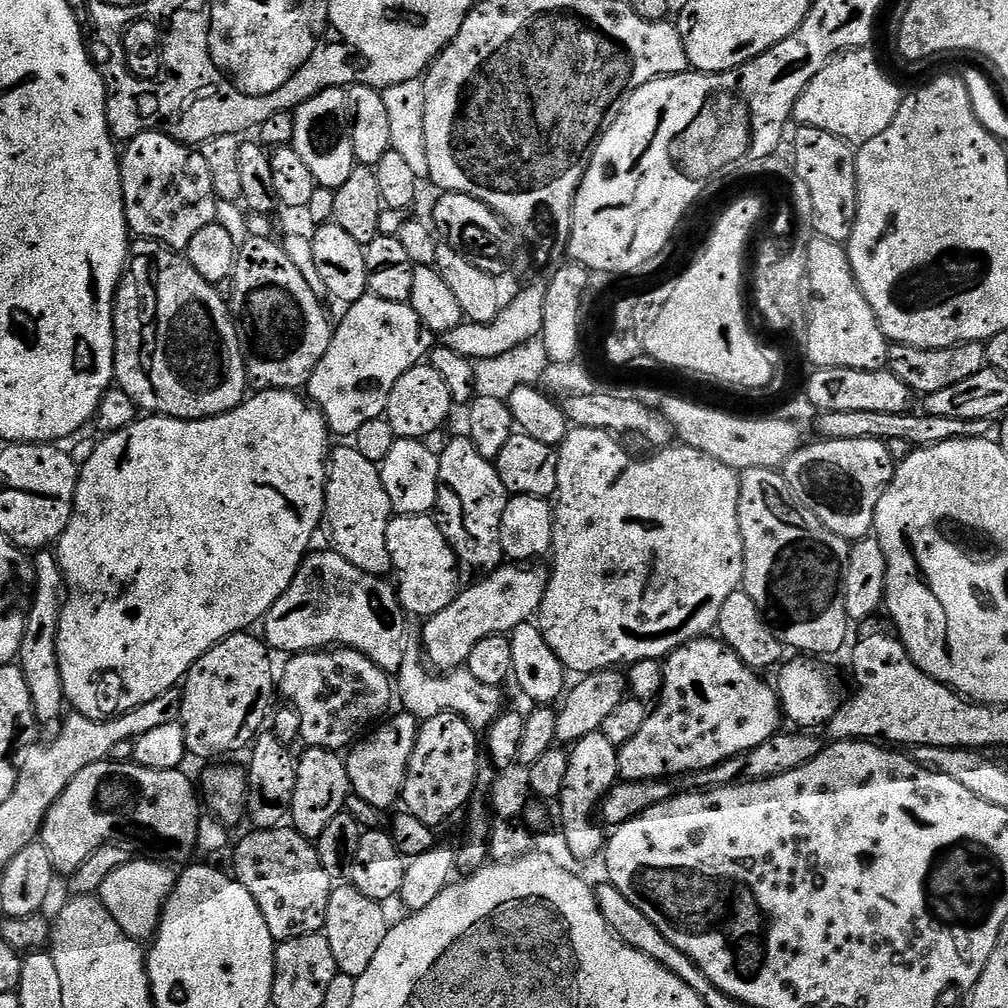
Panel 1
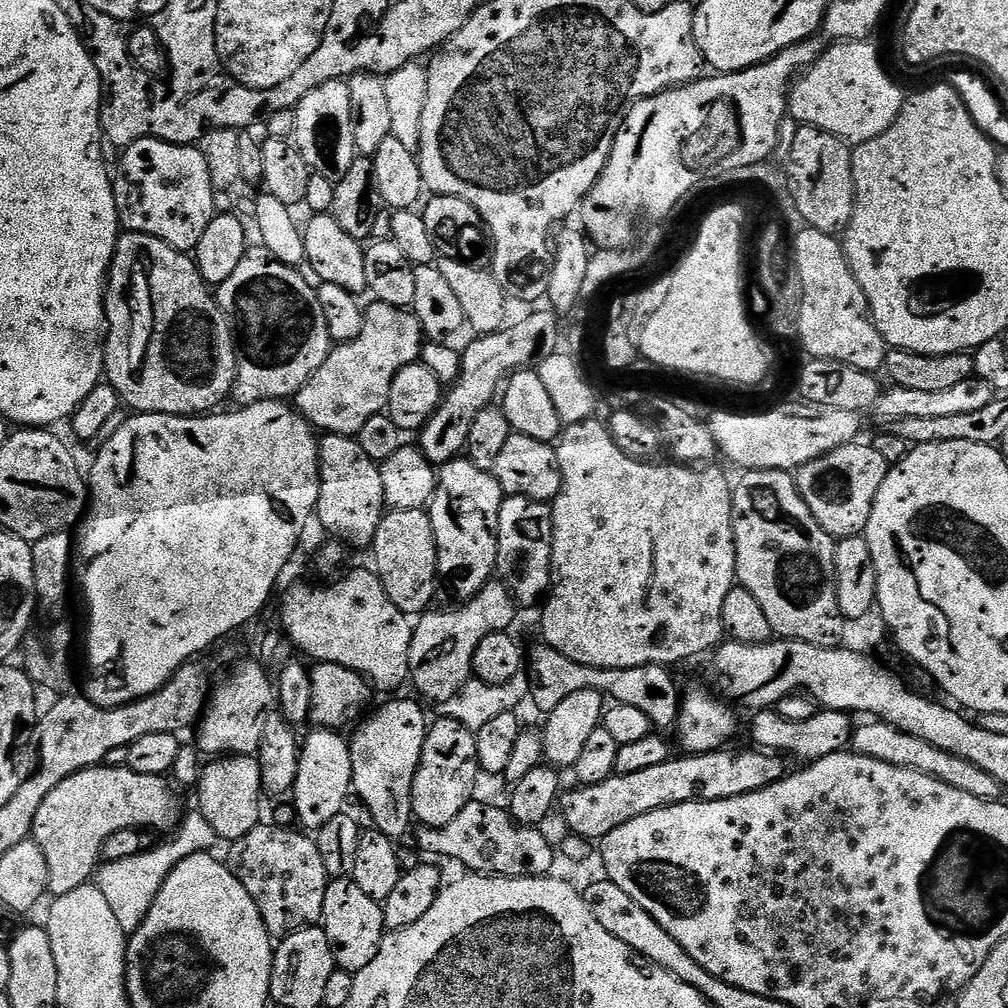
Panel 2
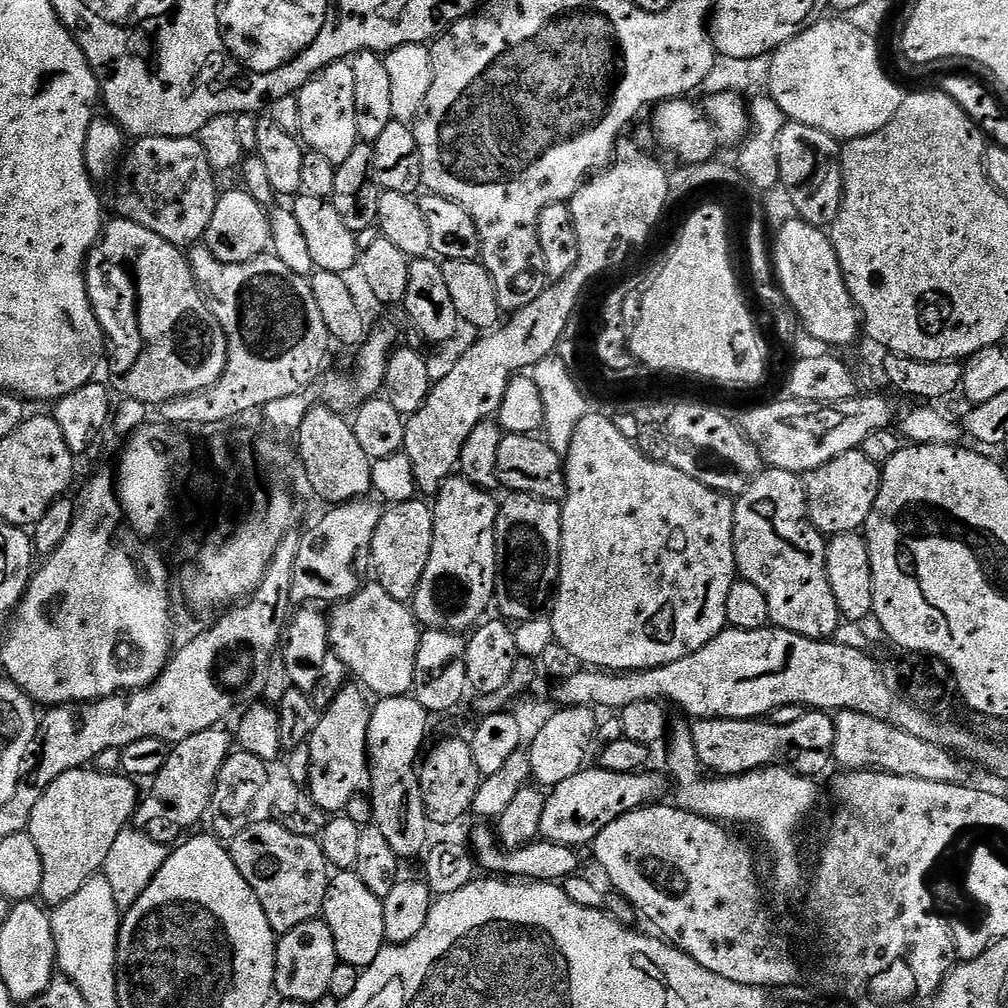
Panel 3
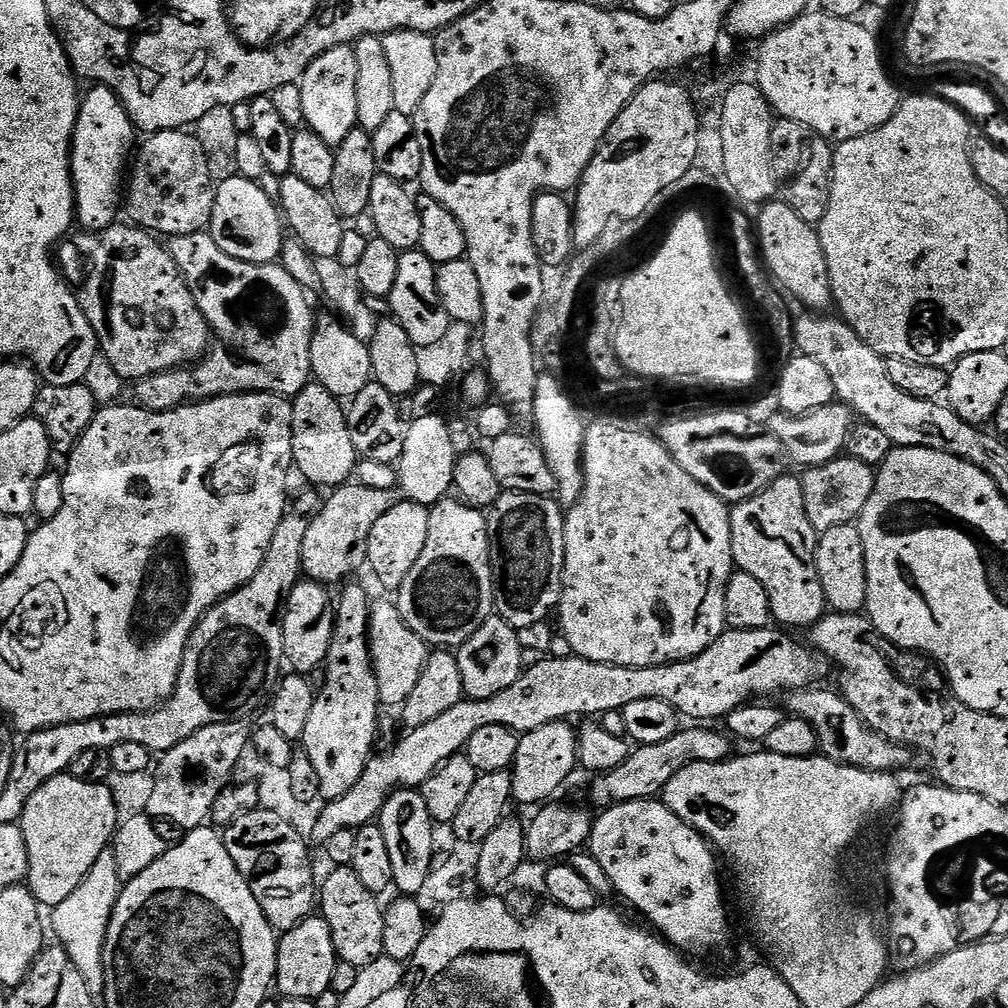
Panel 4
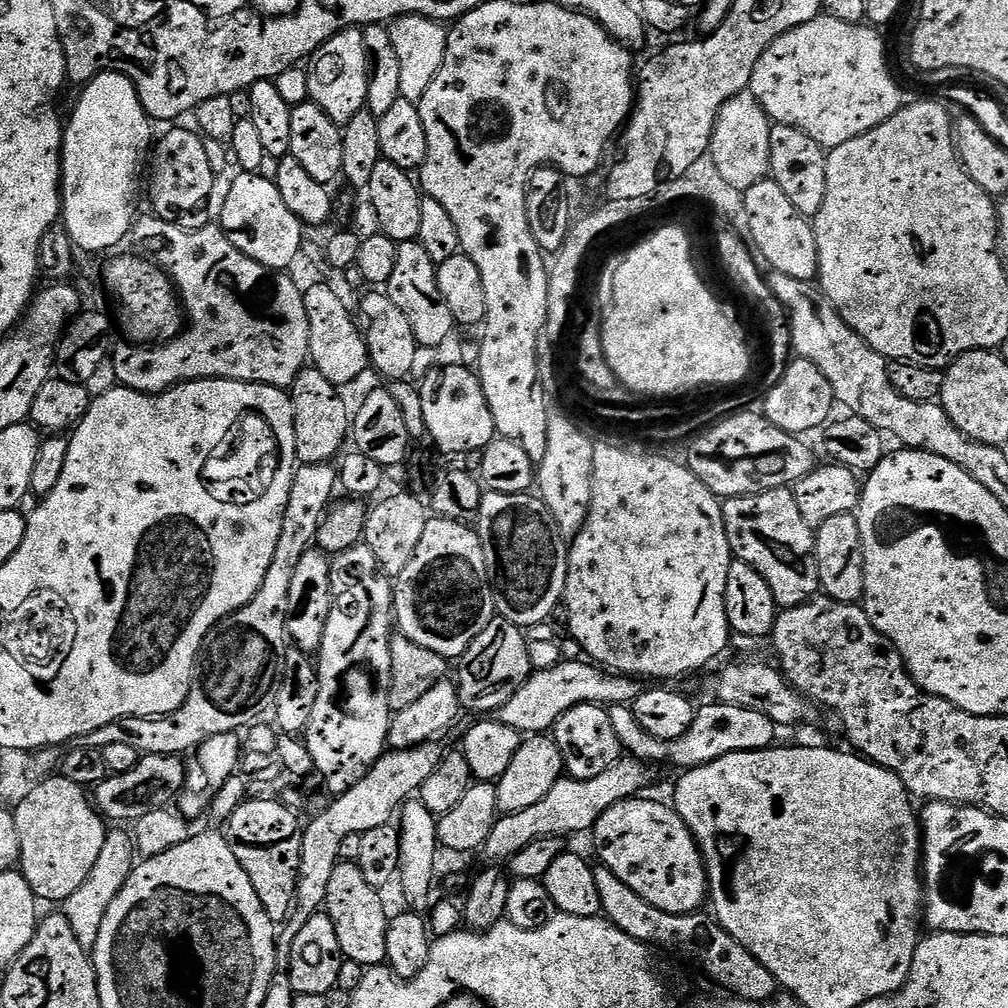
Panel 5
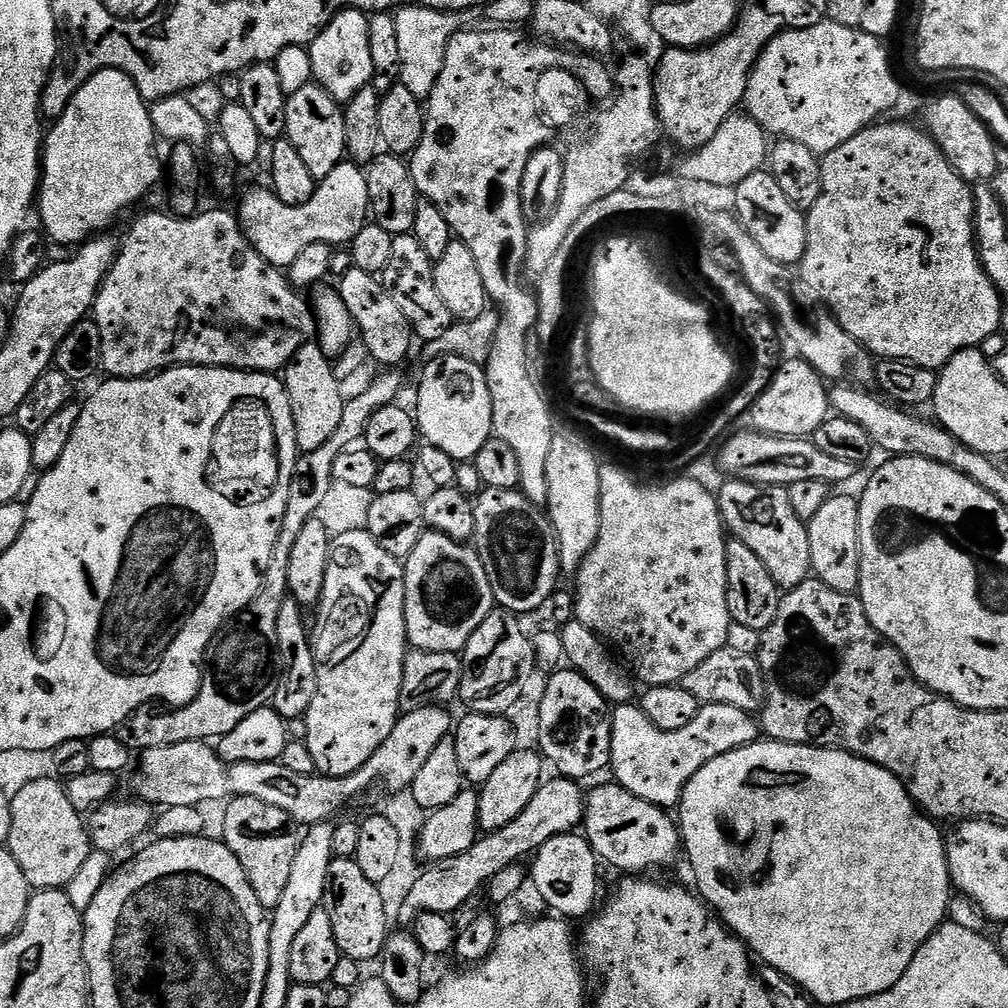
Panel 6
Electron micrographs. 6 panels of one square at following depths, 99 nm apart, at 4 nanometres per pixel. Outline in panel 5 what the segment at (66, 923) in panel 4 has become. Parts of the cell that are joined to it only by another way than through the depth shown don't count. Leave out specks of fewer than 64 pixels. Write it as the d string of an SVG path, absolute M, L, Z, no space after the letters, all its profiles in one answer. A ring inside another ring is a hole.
M116 826L108 831L106 842L102 842L102 851L98 853L98 862L94 862L94 870L90 870L90 878L86 878L86 882L82 882L82 886L78 886L78 890L74 890L74 894L62 904L62 915L70 922L78 942L89 950L98 942L98 930L102 930L102 918L106 910L110 910L110 902L118 898L118 890L122 890L134 867L132 856L137 855L137 850L133 833L123 832L120 828L123 827Z

